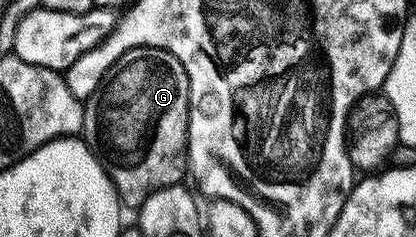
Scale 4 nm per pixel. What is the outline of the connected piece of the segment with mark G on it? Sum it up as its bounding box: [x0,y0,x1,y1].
[82,48,188,212]

